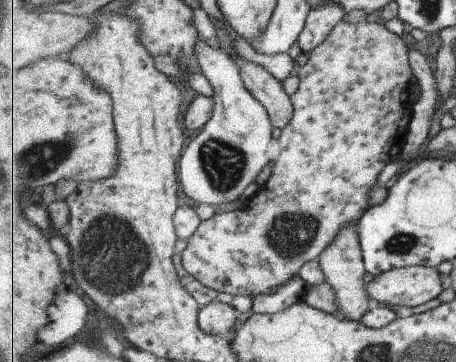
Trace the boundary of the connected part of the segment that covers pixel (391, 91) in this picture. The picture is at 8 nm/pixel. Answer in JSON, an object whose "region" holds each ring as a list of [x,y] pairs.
{"region":[[[341,20],[329,34],[329,37],[318,48],[310,53],[311,59],[304,67],[298,71],[300,78],[299,87],[291,95],[291,101],[295,108],[292,122],[281,131],[278,139],[281,151],[278,158],[274,161],[270,180],[257,194],[251,194],[246,206],[241,209],[220,212],[215,217],[202,221],[198,230],[191,239],[187,241],[187,247],[178,257],[181,270],[197,278],[204,286],[226,292],[232,296],[246,294],[250,297],[257,297],[259,294],[275,291],[279,286],[286,284],[294,275],[301,275],[300,272],[306,263],[311,260],[318,260],[324,249],[336,238],[341,226],[347,222],[360,224],[363,214],[368,210],[368,193],[373,186],[380,185],[379,176],[386,168],[387,164],[392,163],[403,154],[403,148],[407,143],[407,132],[409,122],[413,116],[413,103],[411,101],[411,90],[416,81],[413,68],[409,57],[409,46],[404,42],[403,37],[388,30],[384,24],[378,22],[361,21],[348,23]]]}

